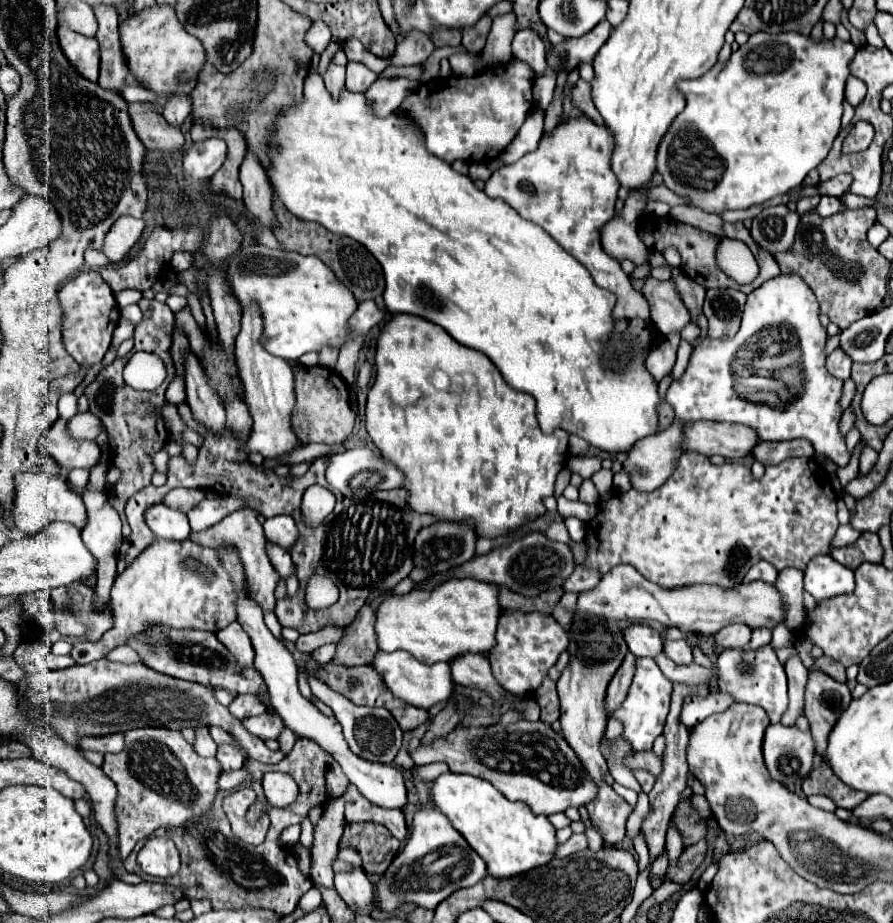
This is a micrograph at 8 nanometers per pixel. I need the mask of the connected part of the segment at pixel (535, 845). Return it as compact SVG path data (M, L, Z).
M447 771L431 783L429 799L483 857L489 875L497 879L529 871L553 859L557 841L555 827L549 819L545 815L535 815L523 801L509 801L485 779Z

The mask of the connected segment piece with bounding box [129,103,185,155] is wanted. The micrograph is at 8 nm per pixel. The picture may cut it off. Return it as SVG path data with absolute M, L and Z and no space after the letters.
M129 103L129 115L133 119L135 133L147 151L173 155L183 149L185 137L177 131L179 127L163 123L161 115L151 115L151 111L147 111L147 103Z

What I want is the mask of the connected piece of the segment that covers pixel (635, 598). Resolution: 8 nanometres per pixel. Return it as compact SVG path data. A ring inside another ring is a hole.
M619 565L613 567L599 585L591 591L579 595L575 613L581 617L597 615L615 621L629 619L653 619L667 627L677 627L681 631L695 631L705 635L715 635L719 629L731 623L747 623L751 629L757 627L775 627L785 621L785 611L781 595L773 585L763 581L753 581L747 585L735 585L731 589L713 587L713 585L689 585L679 589L665 589L657 583L647 581L635 567Z

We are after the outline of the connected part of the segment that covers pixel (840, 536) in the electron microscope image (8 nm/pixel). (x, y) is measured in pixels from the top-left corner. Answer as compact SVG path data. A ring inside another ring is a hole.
M839 525L839 531L835 535L835 539L831 541L831 547L835 545L847 545L847 543L853 543L861 533L855 531L851 525Z

